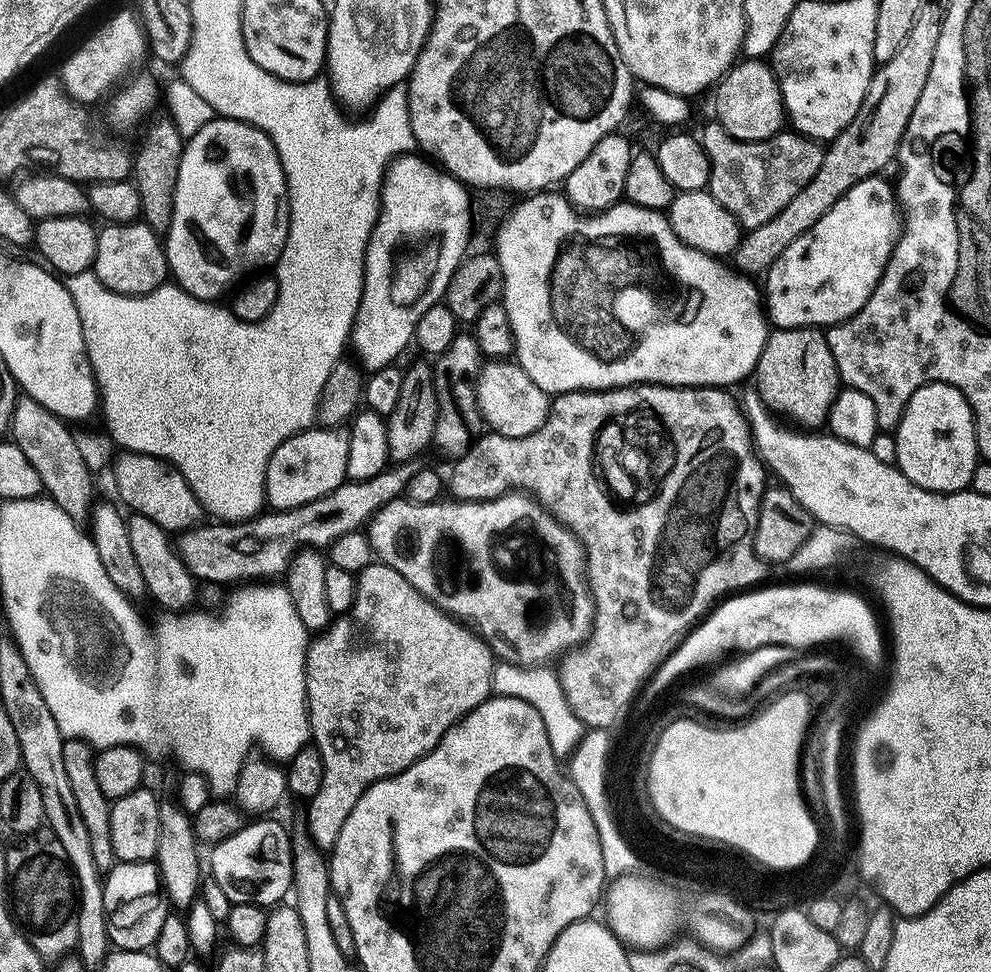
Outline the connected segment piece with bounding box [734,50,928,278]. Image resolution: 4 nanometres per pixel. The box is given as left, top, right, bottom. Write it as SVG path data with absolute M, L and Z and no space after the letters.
M908 50L889 62L883 72L888 89L877 98L876 104L865 103L859 121L827 145L822 166L810 186L803 188L798 198L794 198L794 202L790 202L790 206L786 206L778 218L766 222L766 226L751 229L743 237L734 252L735 267L741 273L756 278L759 272L770 271L784 255L792 252L794 242L802 240L807 232L814 230L814 226L818 226L818 222L822 222L822 218L826 218L826 214L830 214L830 210L834 210L834 206L838 206L838 202L842 202L842 198L846 198L854 186L879 177L883 173L880 171L891 160L893 163L897 159L900 141L904 139L918 98L922 98L928 68L916 64L915 54Z

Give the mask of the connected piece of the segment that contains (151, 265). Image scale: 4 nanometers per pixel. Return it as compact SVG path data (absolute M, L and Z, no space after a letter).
M135 222L113 224L104 229L98 235L94 265L96 277L100 279L102 286L123 296L149 296L169 283L168 254L161 237L151 226Z

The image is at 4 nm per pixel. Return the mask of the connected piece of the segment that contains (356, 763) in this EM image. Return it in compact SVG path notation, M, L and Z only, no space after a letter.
M374 562L365 572L359 573L356 582L356 605L350 613L351 618L340 618L335 621L323 634L317 635L311 641L308 649L308 722L310 725L310 736L325 764L325 780L322 782L321 792L310 800L312 809L308 812L308 832L317 849L331 850L336 847L338 834L346 818L354 810L354 806L367 794L378 782L388 780L391 776L402 774L410 766L414 766L426 754L430 754L446 738L446 734L465 720L478 706L491 700L494 691L492 679L495 677L498 657L492 653L492 648L487 639L479 632L473 630L467 623L461 622L455 616L450 616L442 611L433 600L427 600L418 590L414 588L402 576L398 570L394 570L388 564Z

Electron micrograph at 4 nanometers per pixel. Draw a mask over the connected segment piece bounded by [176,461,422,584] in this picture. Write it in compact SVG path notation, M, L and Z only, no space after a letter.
M412 461L391 467L364 484L346 482L326 498L294 511L268 512L250 521L199 525L179 537L177 552L192 576L203 583L246 584L279 579L287 573L293 557L302 549L329 549L338 538L370 524L376 513L407 493L411 479L420 472L421 467L419 461Z

